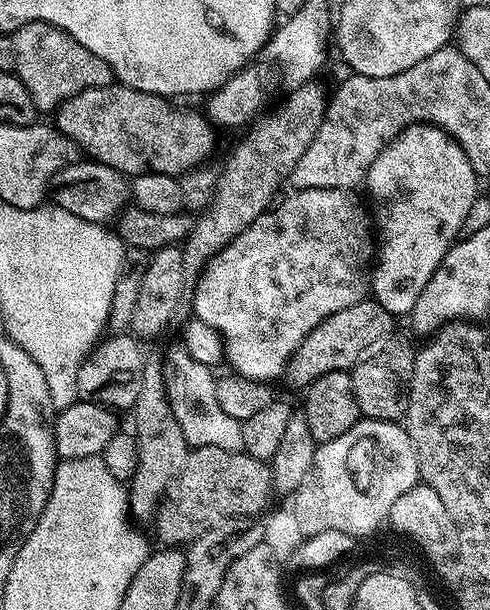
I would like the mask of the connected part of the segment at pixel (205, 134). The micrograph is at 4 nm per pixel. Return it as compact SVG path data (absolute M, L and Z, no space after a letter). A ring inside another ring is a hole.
M112 81L103 87L85 89L69 97L53 112L53 126L66 139L75 142L76 148L84 156L117 169L122 175L134 177L145 173L165 173L182 177L208 162L207 158L215 151L216 128L206 114L186 111L183 107L174 107L170 98L124 87L118 81Z

